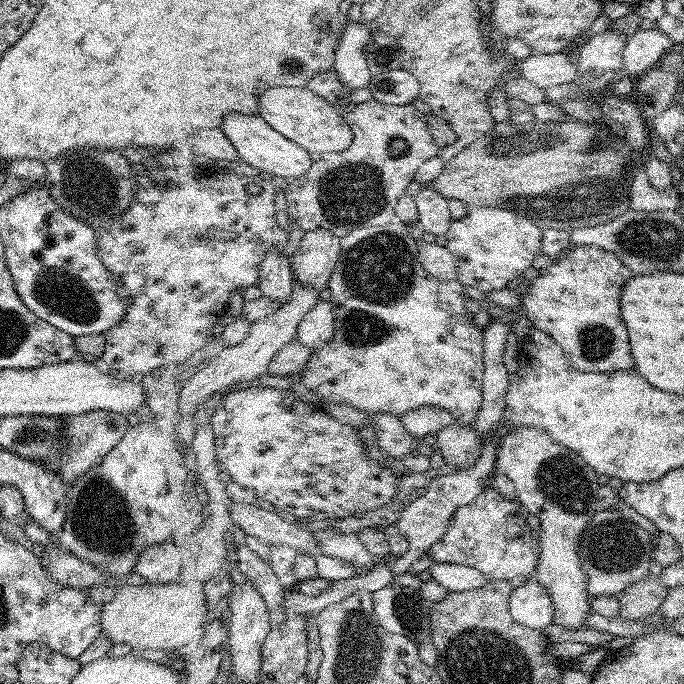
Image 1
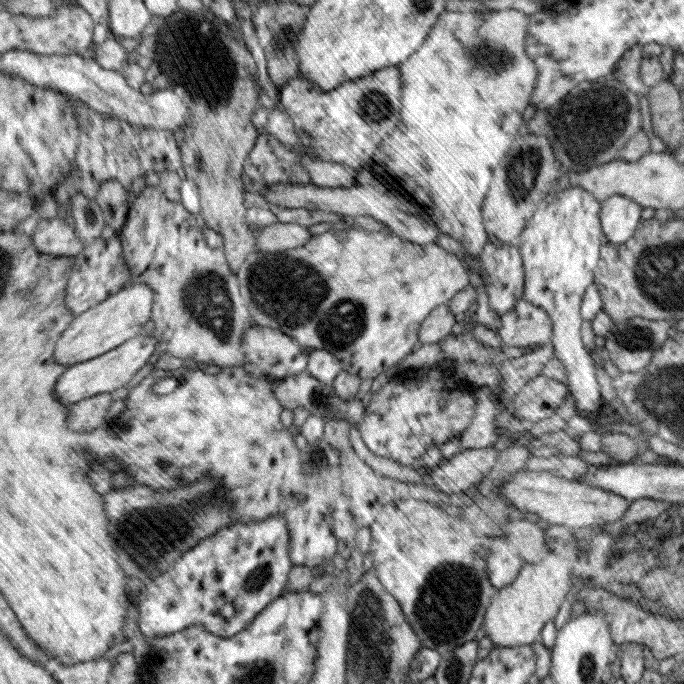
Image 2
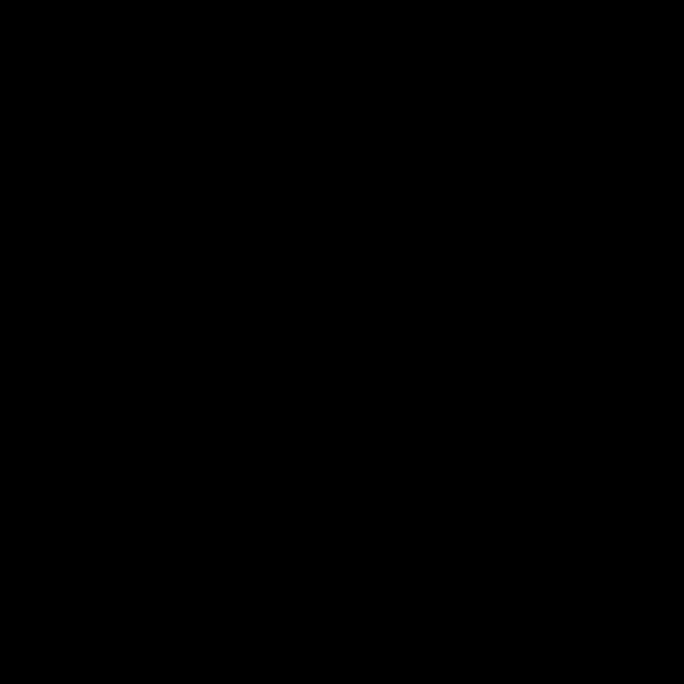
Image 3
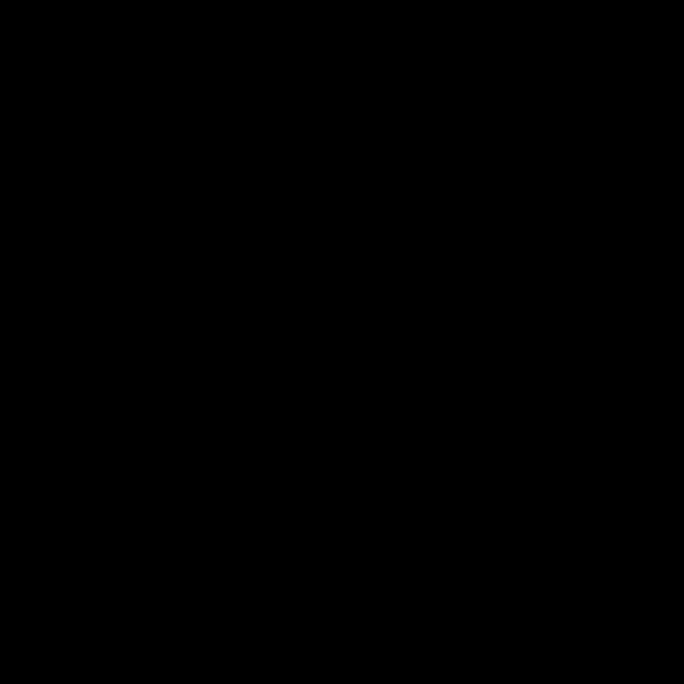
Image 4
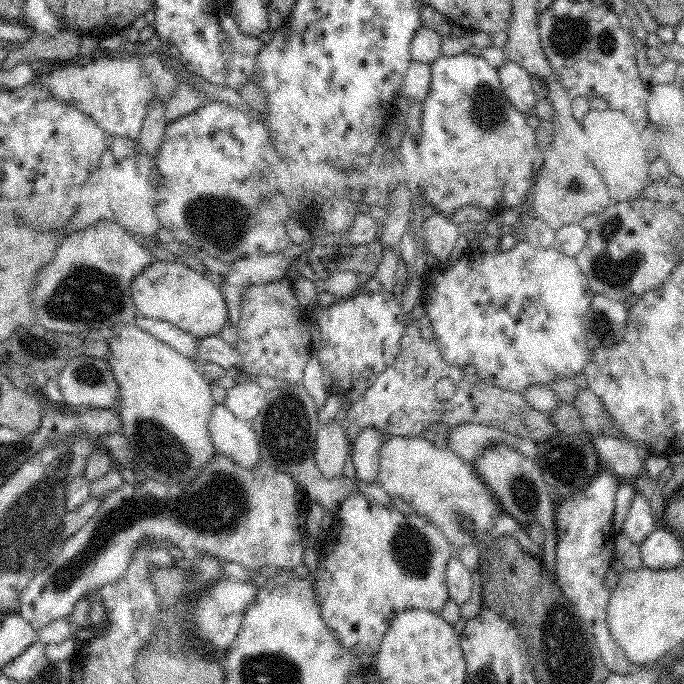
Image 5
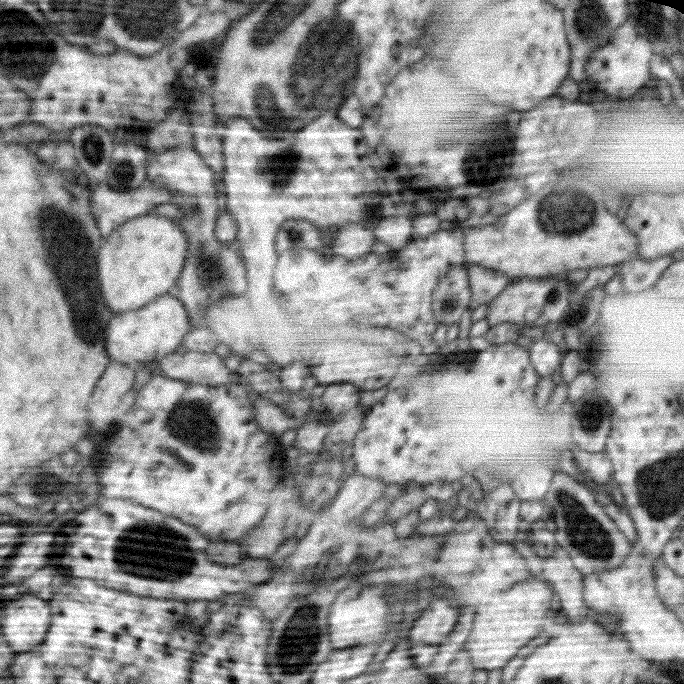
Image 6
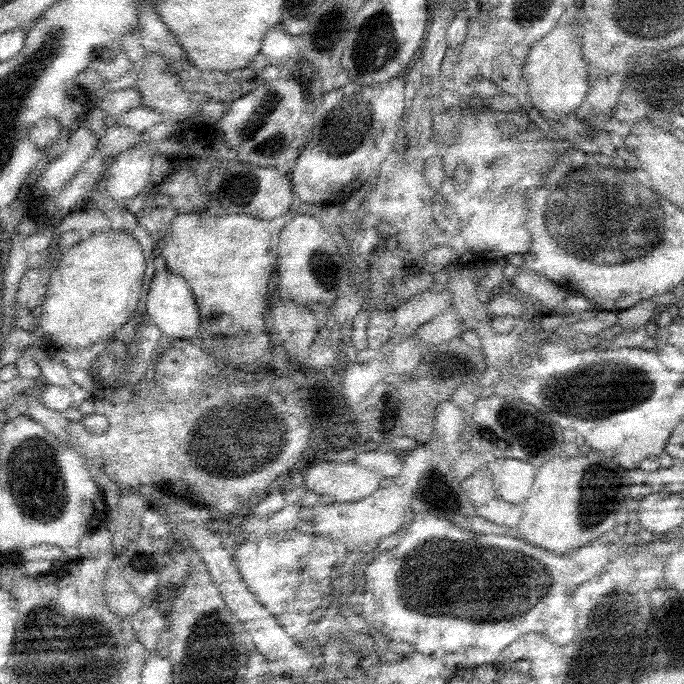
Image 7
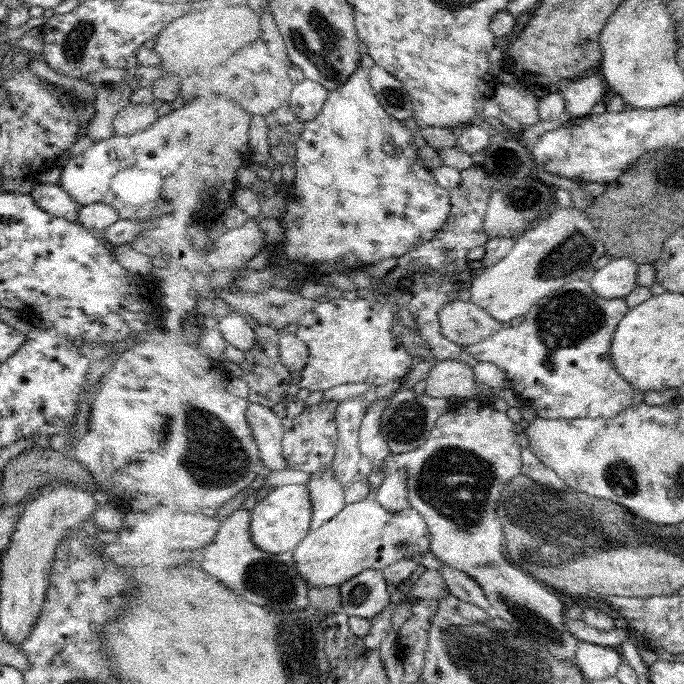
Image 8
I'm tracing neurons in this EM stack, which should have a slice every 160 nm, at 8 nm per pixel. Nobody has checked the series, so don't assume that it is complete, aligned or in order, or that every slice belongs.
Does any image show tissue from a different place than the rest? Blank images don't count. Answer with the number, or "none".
7

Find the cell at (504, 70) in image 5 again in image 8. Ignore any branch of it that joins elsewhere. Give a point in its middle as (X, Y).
(133, 117)

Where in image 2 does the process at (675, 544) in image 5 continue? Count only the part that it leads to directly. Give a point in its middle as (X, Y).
(619, 216)

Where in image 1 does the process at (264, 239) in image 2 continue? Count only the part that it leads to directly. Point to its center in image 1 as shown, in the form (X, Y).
(439, 260)

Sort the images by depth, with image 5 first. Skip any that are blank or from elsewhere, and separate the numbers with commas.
5, 8, 6, 1, 2

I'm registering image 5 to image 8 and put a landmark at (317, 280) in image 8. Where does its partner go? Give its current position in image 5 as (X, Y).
(410, 295)

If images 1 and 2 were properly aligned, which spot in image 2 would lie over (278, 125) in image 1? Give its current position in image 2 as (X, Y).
(101, 345)

